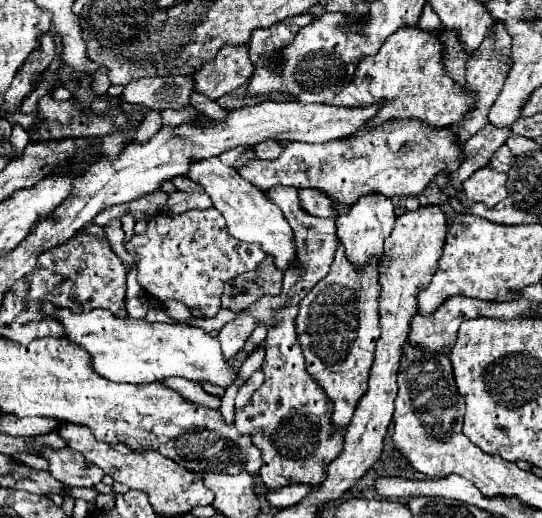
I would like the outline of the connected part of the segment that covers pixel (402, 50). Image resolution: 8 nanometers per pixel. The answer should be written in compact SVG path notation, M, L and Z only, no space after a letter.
M419 28L399 30L393 34L377 54L365 56L353 74L353 82L345 86L329 104L345 108L363 108L381 104L379 112L367 122L369 128L377 128L389 120L415 118L429 128L443 128L457 118L463 118L471 106L473 98L465 94L465 86L451 84L441 72L441 54L437 54L439 36L423 32Z

